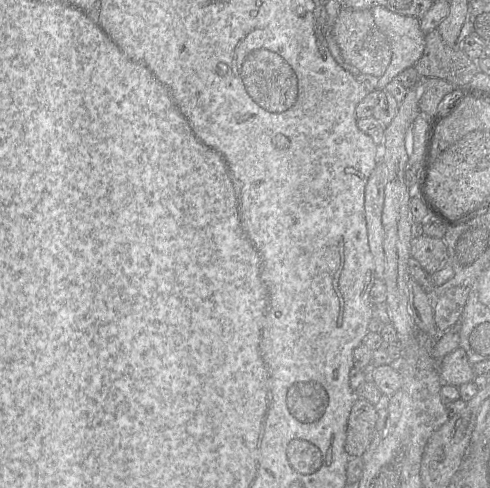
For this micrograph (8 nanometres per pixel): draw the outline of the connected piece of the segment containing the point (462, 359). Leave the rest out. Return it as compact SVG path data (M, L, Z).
M458 347L439 361L440 378L443 384L459 387L473 381L473 365L469 362L466 352Z

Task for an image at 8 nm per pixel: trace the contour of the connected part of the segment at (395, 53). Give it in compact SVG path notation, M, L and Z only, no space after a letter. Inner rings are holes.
M375 4L370 9L375 24L386 36L391 48L391 62L379 78L377 90L386 85L403 70L412 67L421 58L425 49L426 34L420 28L420 19L400 15Z

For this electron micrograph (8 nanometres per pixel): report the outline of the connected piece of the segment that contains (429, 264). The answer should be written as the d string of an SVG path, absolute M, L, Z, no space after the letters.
M416 233L411 240L411 257L432 275L445 264L448 257L447 245L443 239Z

